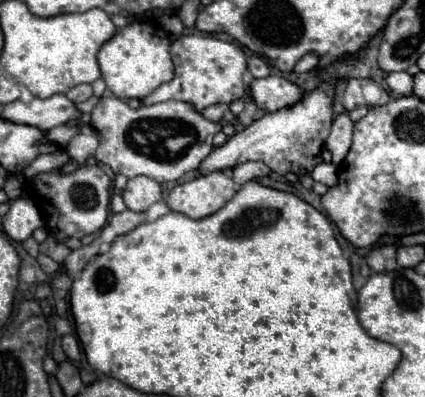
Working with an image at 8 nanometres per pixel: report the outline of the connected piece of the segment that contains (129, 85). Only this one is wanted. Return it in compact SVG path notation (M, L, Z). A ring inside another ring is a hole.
M132 21L124 29L118 29L116 35L98 51L98 63L102 79L118 99L144 99L158 85L174 77L174 65L170 59L170 37L158 23L148 21Z

